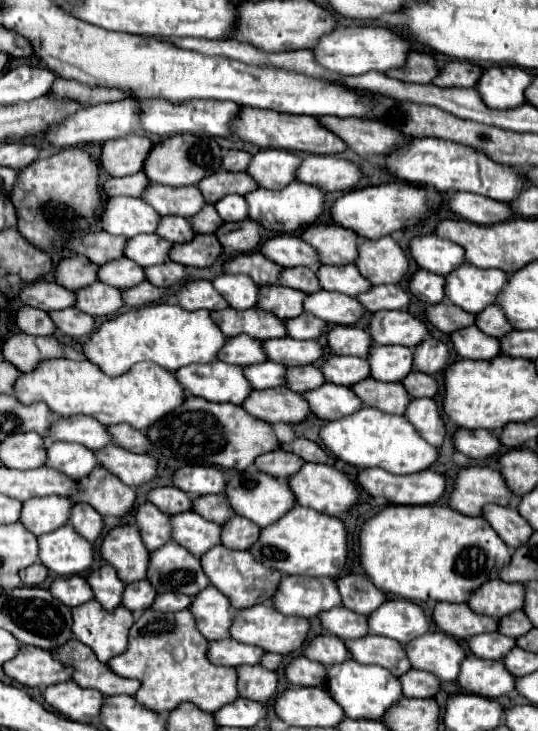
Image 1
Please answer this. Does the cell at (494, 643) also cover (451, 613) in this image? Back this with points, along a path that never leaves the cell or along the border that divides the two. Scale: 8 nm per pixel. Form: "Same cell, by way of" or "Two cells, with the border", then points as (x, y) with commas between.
Two cells, with the border (464, 643), (468, 641), (468, 639), (471, 639), (471, 636), (478, 636), (487, 632), (491, 633), (497, 631)

